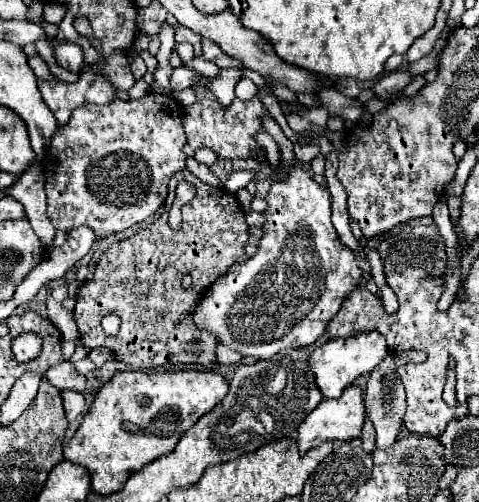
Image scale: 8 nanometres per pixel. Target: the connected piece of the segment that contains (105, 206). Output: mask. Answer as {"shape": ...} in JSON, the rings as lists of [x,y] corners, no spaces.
{"shape":[[[146,94],[140,100],[120,100],[120,98],[116,98],[116,100],[112,100],[110,104],[104,104],[104,106],[80,106],[78,110],[74,110],[68,124],[64,124],[62,128],[56,130],[56,136],[52,138],[50,150],[46,154],[46,164],[48,166],[44,166],[44,174],[46,174],[46,196],[48,196],[48,218],[50,218],[50,222],[58,230],[72,230],[72,228],[78,228],[78,226],[86,224],[86,226],[92,226],[96,230],[96,234],[102,238],[102,236],[110,236],[110,234],[116,234],[116,232],[124,232],[124,230],[132,228],[134,224],[146,220],[150,214],[154,214],[164,204],[168,182],[170,182],[172,174],[176,174],[178,170],[184,170],[186,154],[182,152],[182,148],[184,148],[186,142],[188,140],[186,140],[186,132],[184,132],[184,126],[182,126],[182,118],[172,116],[172,112],[168,112],[160,102],[156,102],[156,96],[152,96],[152,94]]]}

